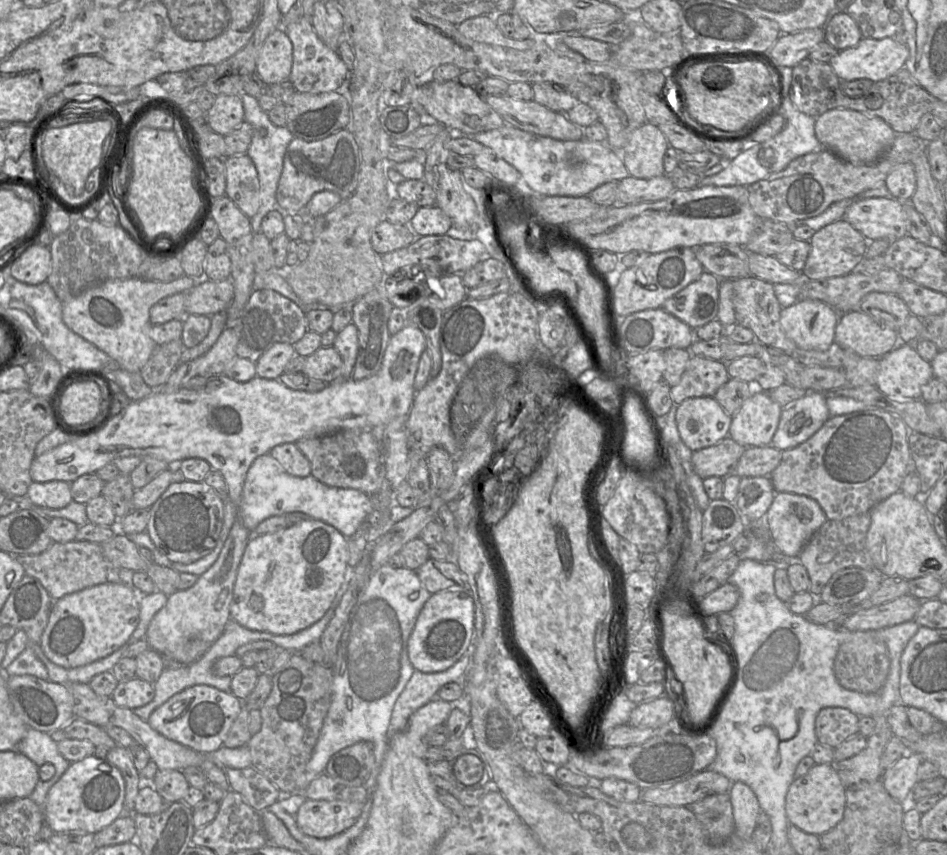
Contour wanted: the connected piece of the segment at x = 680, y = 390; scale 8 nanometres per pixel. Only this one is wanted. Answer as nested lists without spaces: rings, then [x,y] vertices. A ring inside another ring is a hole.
[[[691,355],[680,381],[671,386],[671,398],[674,404],[679,405],[688,398],[714,397],[716,391],[730,379],[727,372],[727,363],[700,356]]]

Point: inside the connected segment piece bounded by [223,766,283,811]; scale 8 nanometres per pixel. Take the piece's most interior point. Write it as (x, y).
(253, 786)

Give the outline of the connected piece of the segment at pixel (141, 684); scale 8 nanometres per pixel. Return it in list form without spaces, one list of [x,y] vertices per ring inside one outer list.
[[[135,677],[125,682],[118,682],[111,698],[119,707],[135,709],[151,702],[154,696],[154,685]]]

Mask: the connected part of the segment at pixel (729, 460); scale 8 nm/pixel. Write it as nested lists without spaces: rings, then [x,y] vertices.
[[[727,436],[713,446],[694,451],[691,458],[693,470],[702,479],[711,476],[724,478],[733,472],[745,449],[746,447],[738,444],[731,437]]]

